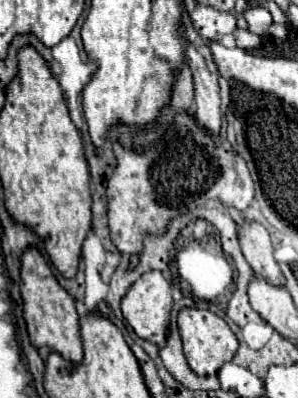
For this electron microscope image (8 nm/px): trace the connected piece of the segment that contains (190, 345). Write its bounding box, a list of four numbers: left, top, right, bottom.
[177,307,239,375]

